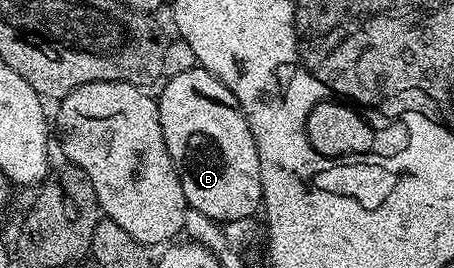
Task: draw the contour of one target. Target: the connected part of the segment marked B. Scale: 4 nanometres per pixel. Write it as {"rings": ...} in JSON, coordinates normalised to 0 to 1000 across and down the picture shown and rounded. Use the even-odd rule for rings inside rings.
{"rings":[[[441,243],[412,272],[370,284],[361,310],[355,354],[344,358],[350,466],[359,466],[359,526],[368,526],[368,571],[377,571],[381,612],[390,619],[410,761],[478,832],[522,832],[564,787],[568,799],[579,757],[570,571],[562,556],[562,511],[544,466],[544,437],[531,418],[526,377],[509,332]]]}

